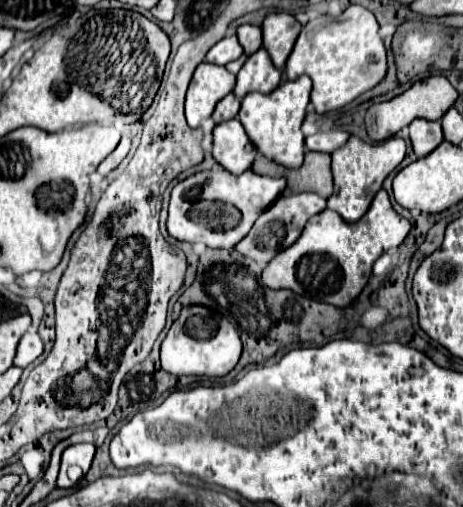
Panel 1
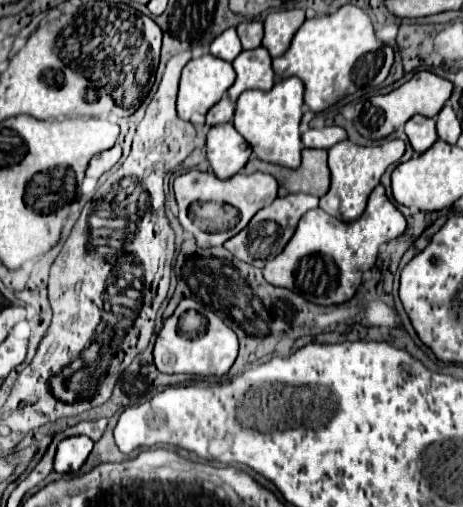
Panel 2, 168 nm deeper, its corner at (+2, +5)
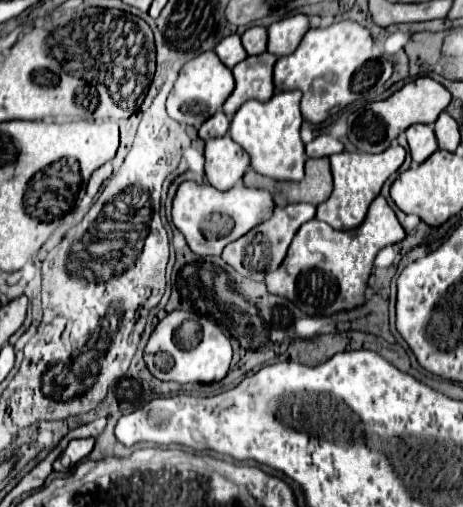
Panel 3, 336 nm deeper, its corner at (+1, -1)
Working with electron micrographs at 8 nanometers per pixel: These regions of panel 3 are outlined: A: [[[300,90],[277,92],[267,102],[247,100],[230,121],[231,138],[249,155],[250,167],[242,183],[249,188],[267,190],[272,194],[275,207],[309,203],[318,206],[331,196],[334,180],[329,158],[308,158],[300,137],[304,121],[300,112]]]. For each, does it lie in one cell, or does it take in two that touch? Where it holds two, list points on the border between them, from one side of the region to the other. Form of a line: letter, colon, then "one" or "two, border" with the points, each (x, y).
A: two, border (308, 159), (304, 162), (303, 177), (299, 181), (273, 179), (259, 173), (250, 166)

